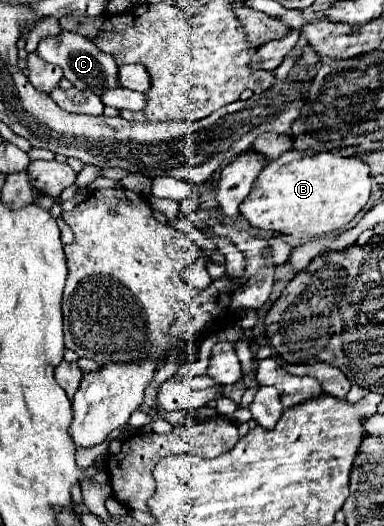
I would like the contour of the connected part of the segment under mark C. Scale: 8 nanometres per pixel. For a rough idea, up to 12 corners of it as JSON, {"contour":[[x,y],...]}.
{"contour":[[43,36],[41,60],[79,90],[117,88],[113,56],[89,38]]}

